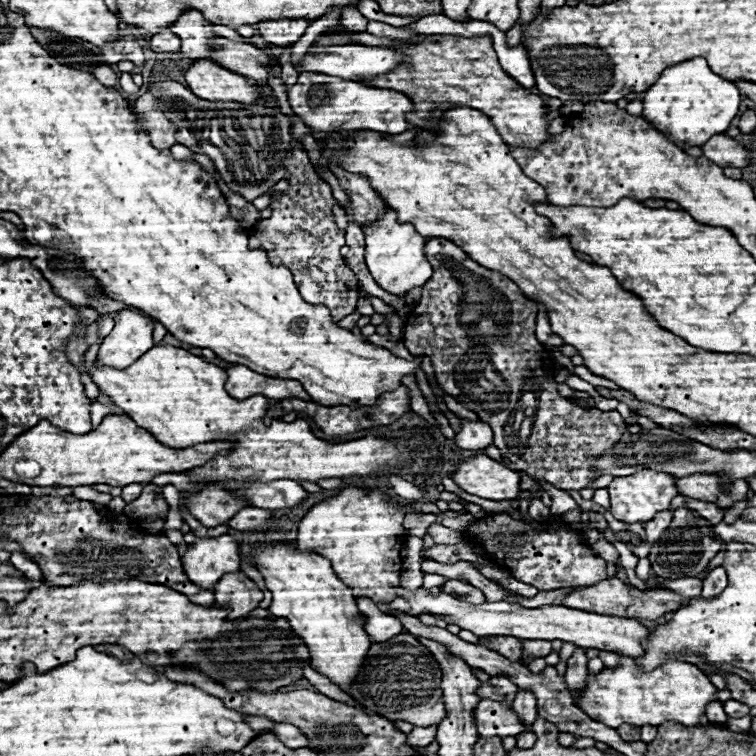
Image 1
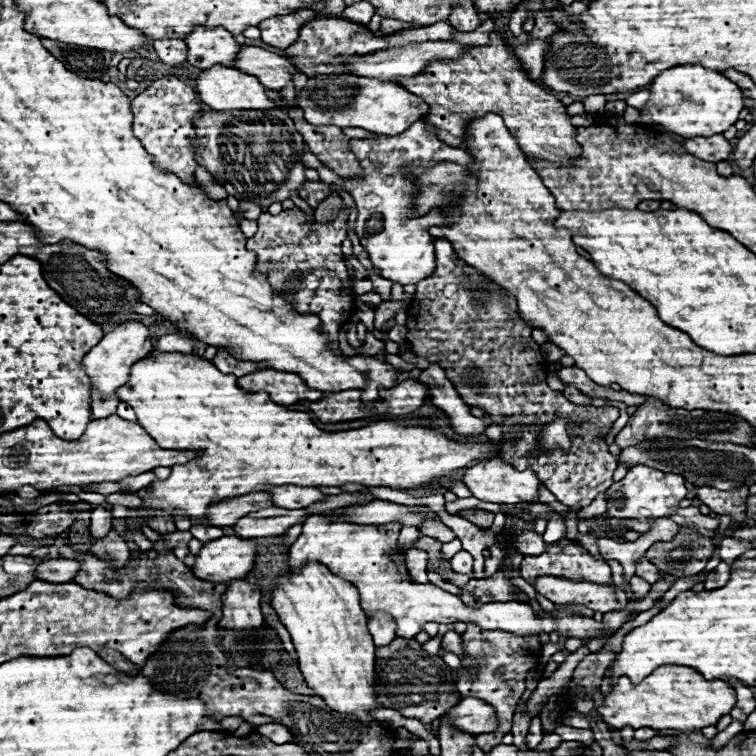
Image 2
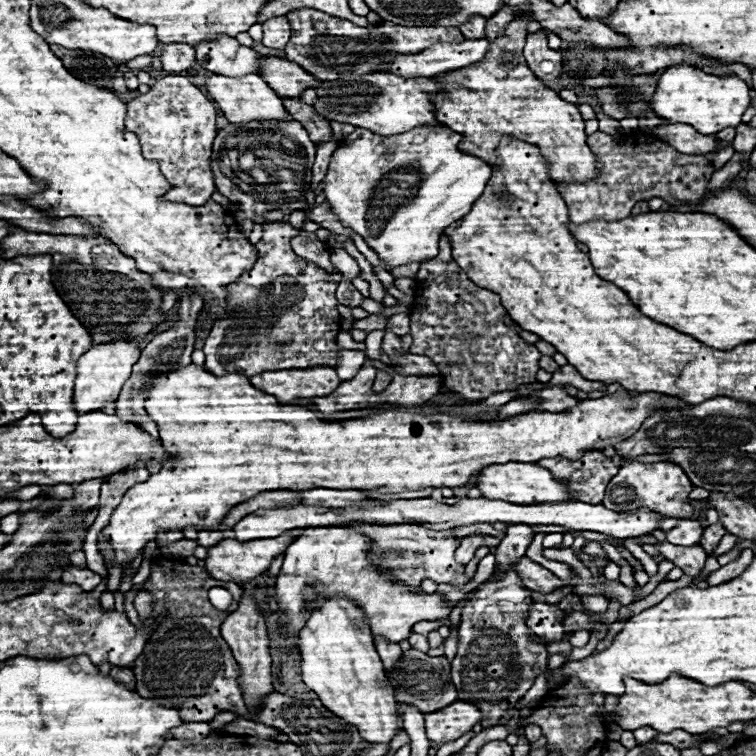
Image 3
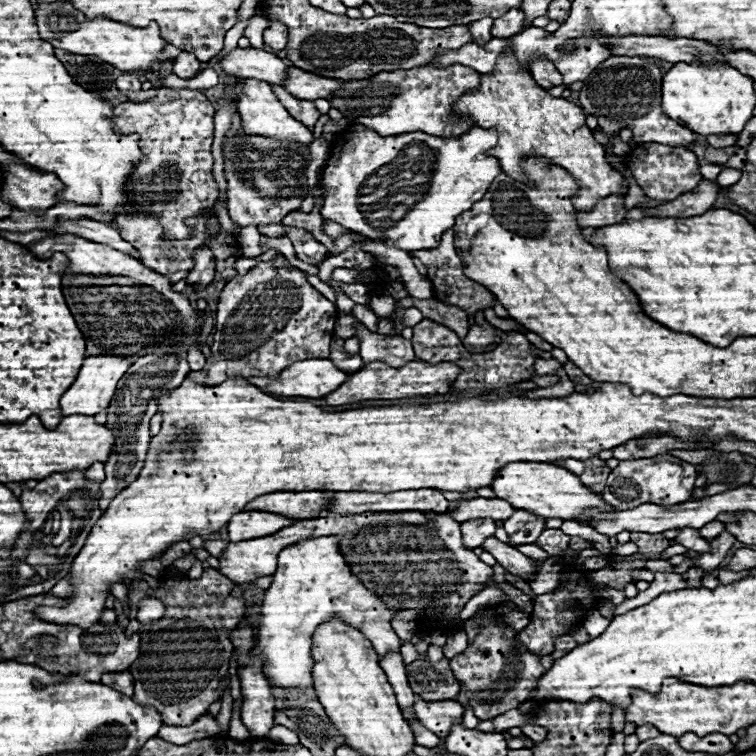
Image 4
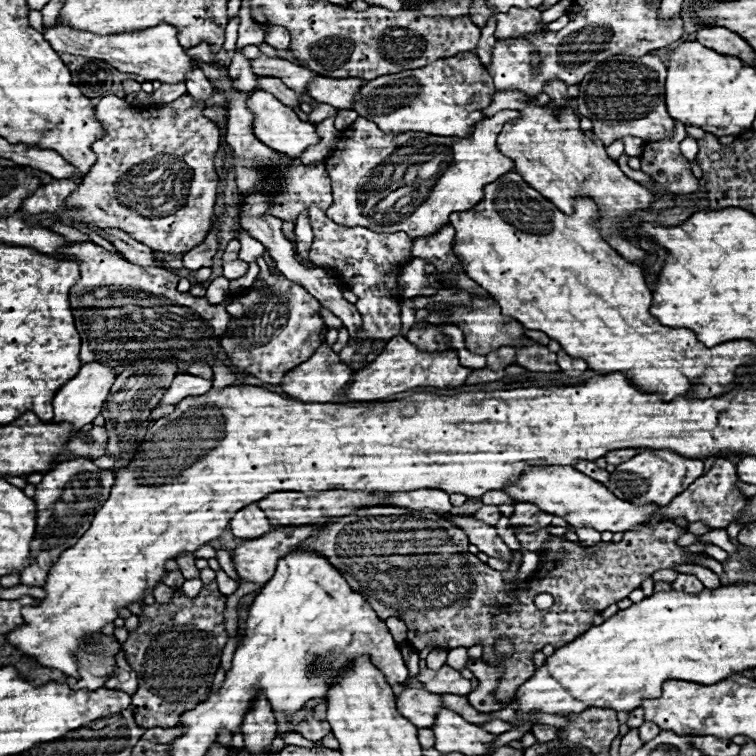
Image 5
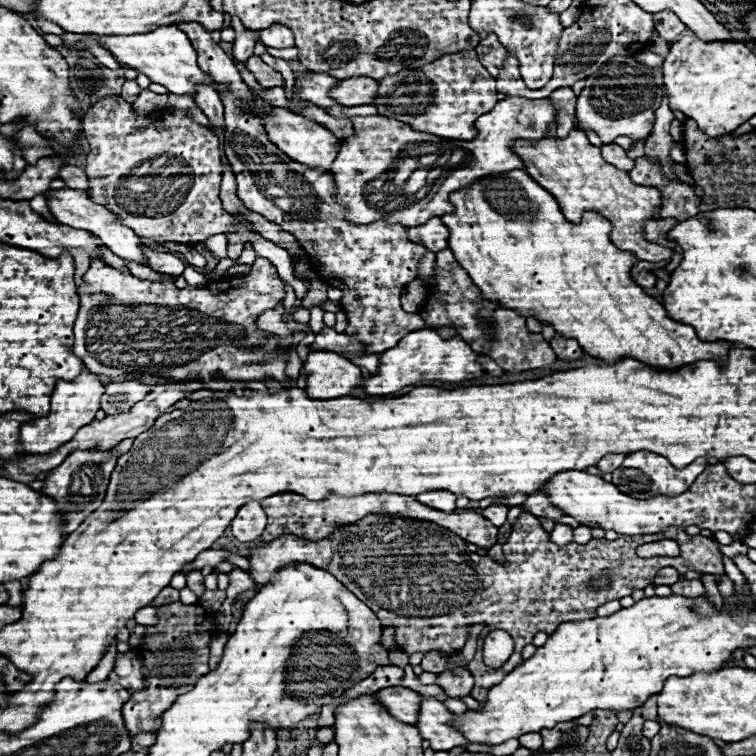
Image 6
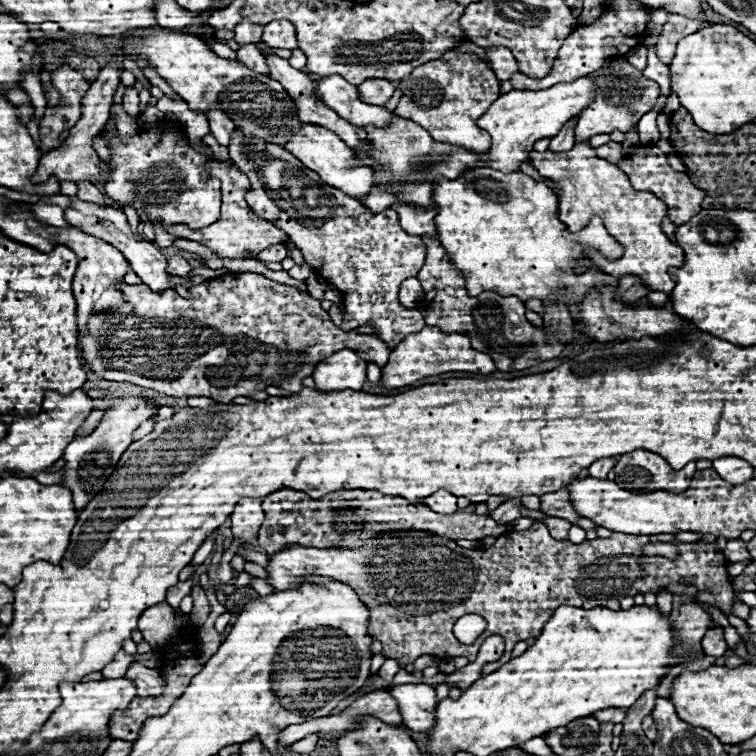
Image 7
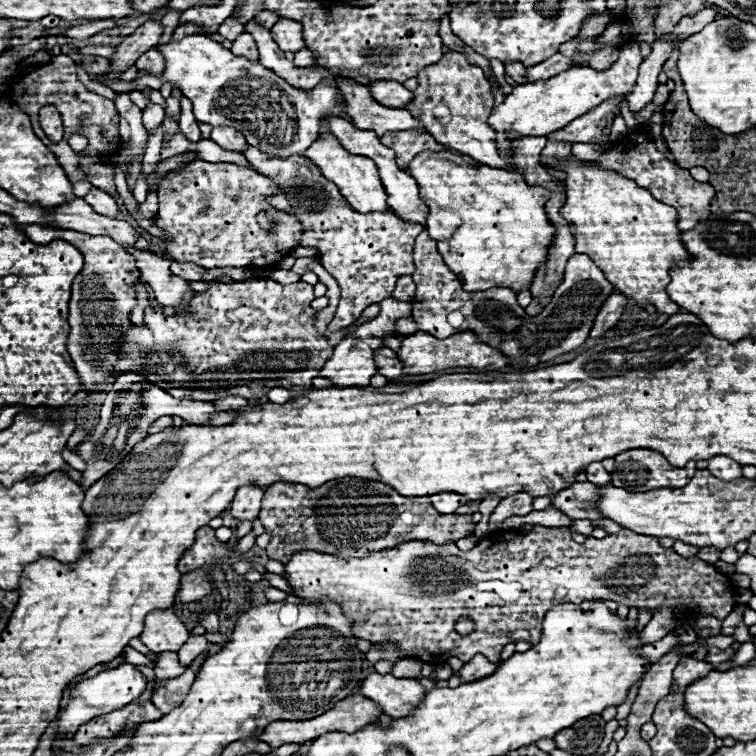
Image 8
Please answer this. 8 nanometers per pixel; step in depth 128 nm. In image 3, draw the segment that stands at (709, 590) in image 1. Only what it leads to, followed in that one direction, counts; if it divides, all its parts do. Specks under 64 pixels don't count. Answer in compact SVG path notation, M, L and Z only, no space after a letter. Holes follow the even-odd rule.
M750 548L742 550L742 554L740 554L740 558L738 558L736 562L730 562L730 564L722 566L720 570L712 572L706 582L708 582L710 586L716 586L716 584L722 584L722 582L728 582L728 580L736 578L738 574L744 572L744 568L748 566L748 560L752 560L752 550L750 550Z

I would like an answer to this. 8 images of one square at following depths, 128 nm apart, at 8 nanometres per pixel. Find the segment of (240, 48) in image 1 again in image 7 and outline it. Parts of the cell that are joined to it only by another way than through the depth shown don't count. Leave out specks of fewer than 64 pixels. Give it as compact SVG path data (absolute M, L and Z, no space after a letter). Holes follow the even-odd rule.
M364 80L364 84L358 84L358 92L360 92L360 100L364 100L366 104L386 104L392 94L394 94L394 84L390 80Z

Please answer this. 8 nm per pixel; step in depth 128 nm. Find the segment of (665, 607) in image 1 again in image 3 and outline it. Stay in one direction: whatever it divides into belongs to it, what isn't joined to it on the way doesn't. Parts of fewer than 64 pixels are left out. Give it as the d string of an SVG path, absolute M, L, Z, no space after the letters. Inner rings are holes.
M522 556L522 558L520 558L520 562L518 562L514 568L516 568L518 576L522 578L524 586L526 586L528 590L532 590L532 592L550 594L550 592L560 590L560 588L564 588L564 586L566 586L558 576L554 576L550 570L542 568L540 564L536 564L536 562L528 560L526 556ZM578 594L580 602L588 606L590 612L606 612L608 608L608 600L604 596L598 596L598 594Z

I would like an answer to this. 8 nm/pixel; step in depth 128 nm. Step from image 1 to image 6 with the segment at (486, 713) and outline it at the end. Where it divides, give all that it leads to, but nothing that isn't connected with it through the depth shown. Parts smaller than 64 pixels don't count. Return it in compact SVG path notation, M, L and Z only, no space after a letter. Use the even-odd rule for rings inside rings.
M392 686L378 690L374 696L390 710L390 714L406 724L416 724L416 708L420 708L420 696L418 692L404 686Z

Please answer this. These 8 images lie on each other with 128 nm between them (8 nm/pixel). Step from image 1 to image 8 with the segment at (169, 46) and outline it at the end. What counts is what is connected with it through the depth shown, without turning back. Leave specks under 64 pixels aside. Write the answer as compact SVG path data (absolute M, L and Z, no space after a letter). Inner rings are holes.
M214 128L212 130L212 140L224 148L224 150L234 150L234 152L242 152L248 144L246 138L236 132L236 128Z

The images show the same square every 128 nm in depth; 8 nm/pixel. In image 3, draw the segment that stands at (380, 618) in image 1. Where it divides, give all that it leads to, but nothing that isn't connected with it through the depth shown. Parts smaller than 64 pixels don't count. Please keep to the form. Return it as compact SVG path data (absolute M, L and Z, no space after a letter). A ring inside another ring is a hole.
M376 638L374 642L376 642L376 650L378 650L378 654L380 654L382 662L384 662L384 668L386 670L394 670L396 662L402 656L400 644L388 644L388 640L380 640L380 638Z

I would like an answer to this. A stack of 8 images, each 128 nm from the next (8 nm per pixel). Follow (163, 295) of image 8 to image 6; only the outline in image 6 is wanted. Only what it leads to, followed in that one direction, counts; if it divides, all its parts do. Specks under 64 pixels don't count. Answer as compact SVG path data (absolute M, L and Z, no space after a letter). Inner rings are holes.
M74 188L48 190L48 192L44 192L44 198L46 198L46 202L48 202L48 208L50 208L52 216L54 216L60 224L66 224L66 226L72 226L72 228L78 228L78 230L88 230L88 232L92 232L94 236L98 236L114 254L118 254L118 256L122 256L122 258L128 258L128 260L134 260L134 262L140 262L140 264L146 264L144 252L142 252L142 248L138 246L140 238L138 238L130 228L122 226L122 224L112 216L112 212L108 212L104 206L94 204L84 192L74 190Z

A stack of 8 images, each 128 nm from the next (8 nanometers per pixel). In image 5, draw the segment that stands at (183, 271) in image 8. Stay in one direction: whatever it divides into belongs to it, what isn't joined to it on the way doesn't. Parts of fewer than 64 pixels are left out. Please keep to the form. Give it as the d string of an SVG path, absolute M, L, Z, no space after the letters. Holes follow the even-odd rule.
M104 230L108 236L106 240L112 242L112 246L130 262L134 264L142 264L142 266L154 266L156 262L152 260L152 250L140 242L136 242L134 238L130 238L126 232L122 230Z

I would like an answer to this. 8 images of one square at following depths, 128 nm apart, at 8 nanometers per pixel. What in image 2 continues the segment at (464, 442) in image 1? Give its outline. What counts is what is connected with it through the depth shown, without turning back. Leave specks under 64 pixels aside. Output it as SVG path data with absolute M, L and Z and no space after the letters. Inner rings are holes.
M430 364L430 368L420 372L420 380L424 384L430 384L432 392L432 404L438 406L450 420L450 428L458 436L480 436L486 432L486 424L482 418L476 418L470 414L470 406L464 404L464 400L454 390L452 382L446 378L444 370L436 364Z

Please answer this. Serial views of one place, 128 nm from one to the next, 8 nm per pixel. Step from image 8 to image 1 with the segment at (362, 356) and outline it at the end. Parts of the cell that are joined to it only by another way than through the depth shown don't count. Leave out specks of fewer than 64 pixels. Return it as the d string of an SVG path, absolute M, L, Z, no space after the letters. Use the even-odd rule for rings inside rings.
M236 364L226 372L228 372L228 380L224 388L236 400L246 400L252 396L264 396L268 400L286 400L286 398L300 398L306 402L310 400L302 384L296 380L262 376L246 366L236 366Z

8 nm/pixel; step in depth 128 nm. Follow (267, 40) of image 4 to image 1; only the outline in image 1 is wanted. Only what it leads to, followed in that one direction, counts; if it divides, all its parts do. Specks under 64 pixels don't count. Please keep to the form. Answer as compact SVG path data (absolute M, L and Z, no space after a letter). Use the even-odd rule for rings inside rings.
M284 18L284 20L264 20L260 24L256 24L256 28L260 30L260 36L276 46L288 46L298 42L298 38L306 32L308 22L306 20L292 20L292 18Z

